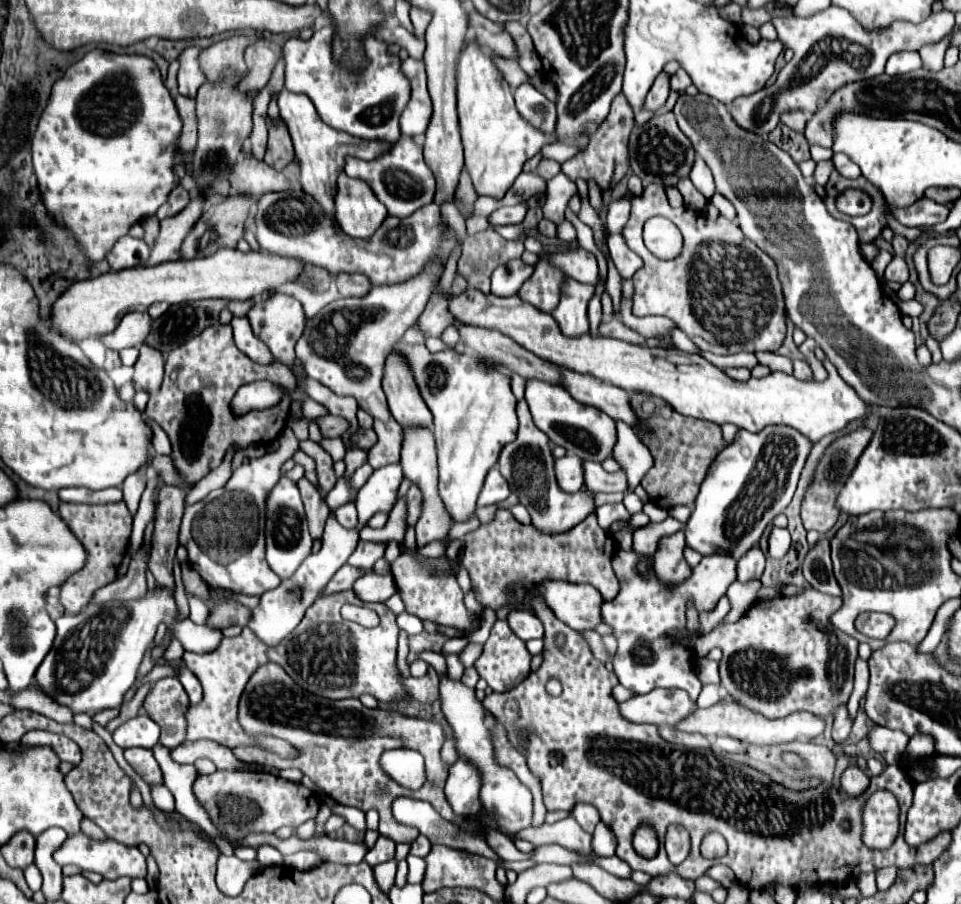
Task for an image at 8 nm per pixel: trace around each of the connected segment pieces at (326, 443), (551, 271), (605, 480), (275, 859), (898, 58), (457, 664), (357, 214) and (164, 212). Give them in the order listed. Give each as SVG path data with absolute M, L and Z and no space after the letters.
M322 438L322 440L320 440L320 446L332 456L334 462L342 460L344 454L346 454L346 448L344 448L344 444L342 444L340 438L332 438L332 440L330 440L330 438Z
M544 258L536 264L536 272L524 282L518 296L526 298L526 302L538 306L540 310L552 312L554 304L558 304L560 288L564 282L562 270L550 266Z
M584 462L586 488L592 492L628 492L628 480L622 470L606 472L598 462Z
M260 846L258 848L258 862L262 866L282 866L284 864L282 854L272 846Z
M916 52L892 54L886 62L886 74L888 76L898 76L898 74L912 72L912 70L918 70L918 68L922 68L922 64L920 64L920 56Z
M444 654L446 664L448 664L448 676L454 680L460 680L462 676L462 662L460 662L460 654Z
M344 170L338 174L334 212L342 230L352 238L370 238L388 216L372 188L364 180L346 176Z
M180 184L174 188L174 192L170 192L170 198L168 198L168 202L158 210L158 220L164 220L164 218L168 218L168 216L174 216L174 214L178 214L182 208L186 208L186 204L190 202L190 194L188 194L188 190L184 190Z

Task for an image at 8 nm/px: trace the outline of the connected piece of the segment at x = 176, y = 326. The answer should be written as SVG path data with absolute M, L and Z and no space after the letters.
M196 300L174 304L166 314L154 320L146 344L168 354L176 346L182 346L182 342L198 336L206 326L218 322L218 316L226 304L228 300Z

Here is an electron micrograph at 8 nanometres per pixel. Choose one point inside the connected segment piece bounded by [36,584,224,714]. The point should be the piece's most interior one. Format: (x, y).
(95, 658)

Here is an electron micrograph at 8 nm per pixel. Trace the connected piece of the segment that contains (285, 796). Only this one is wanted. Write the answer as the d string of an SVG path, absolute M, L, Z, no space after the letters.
M216 770L210 776L198 776L194 794L210 812L212 822L230 838L244 838L250 832L276 832L280 826L298 828L318 814L318 798L312 790L266 772Z

